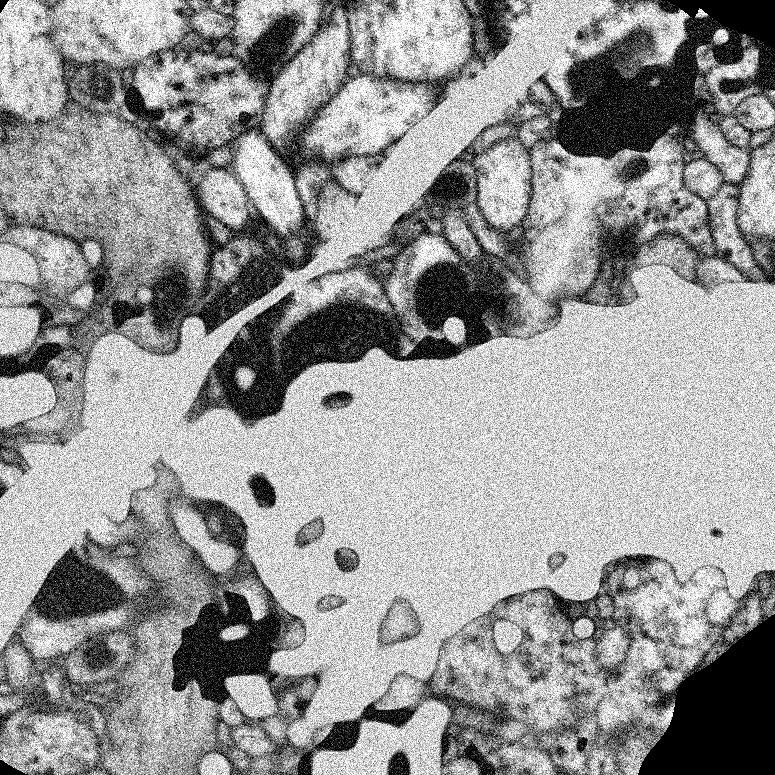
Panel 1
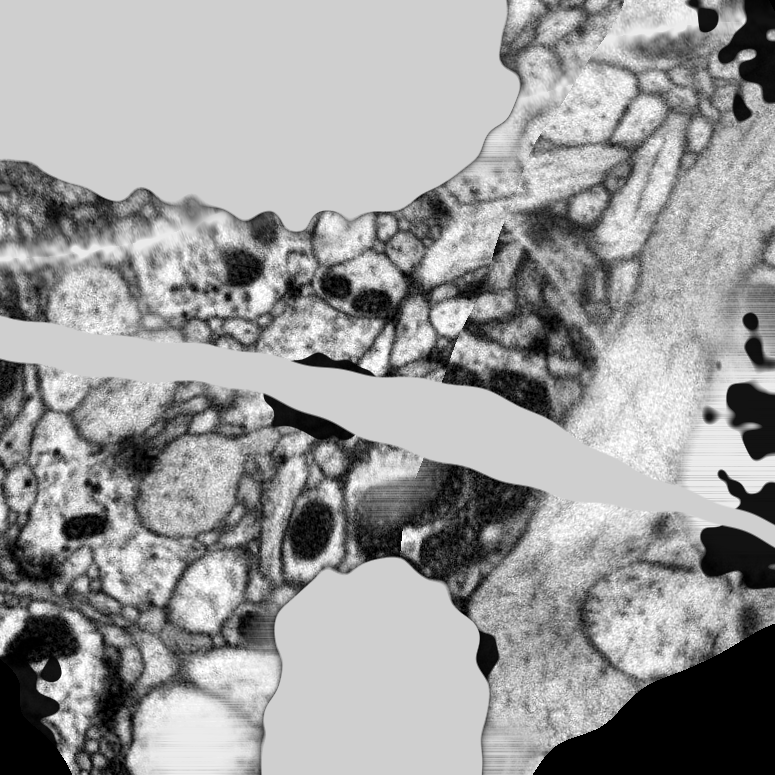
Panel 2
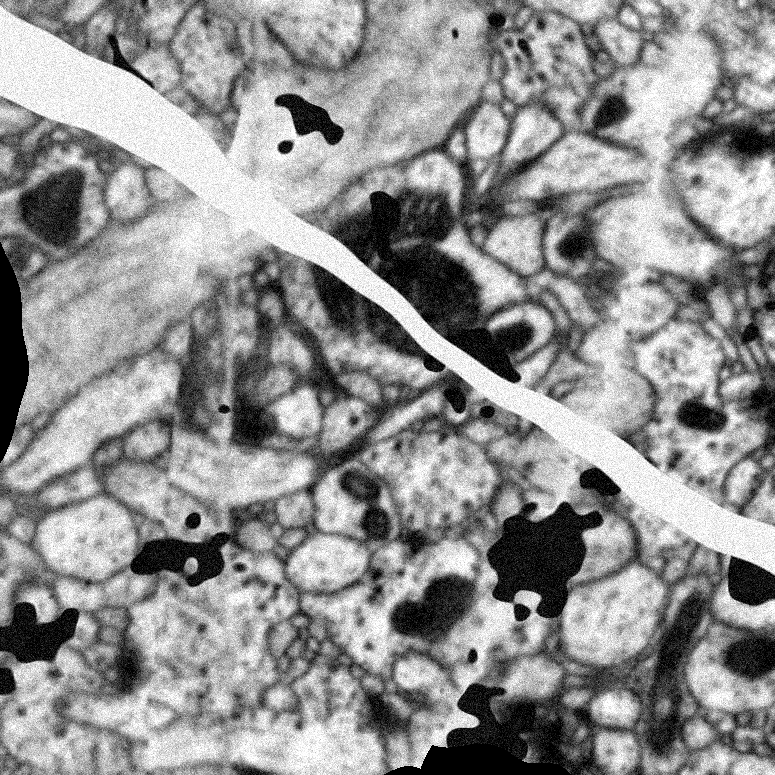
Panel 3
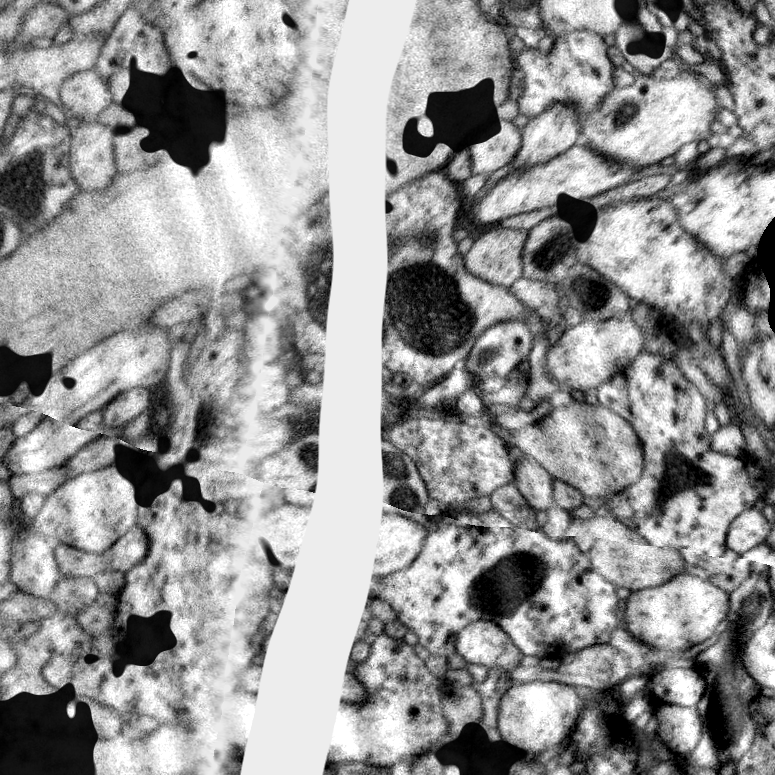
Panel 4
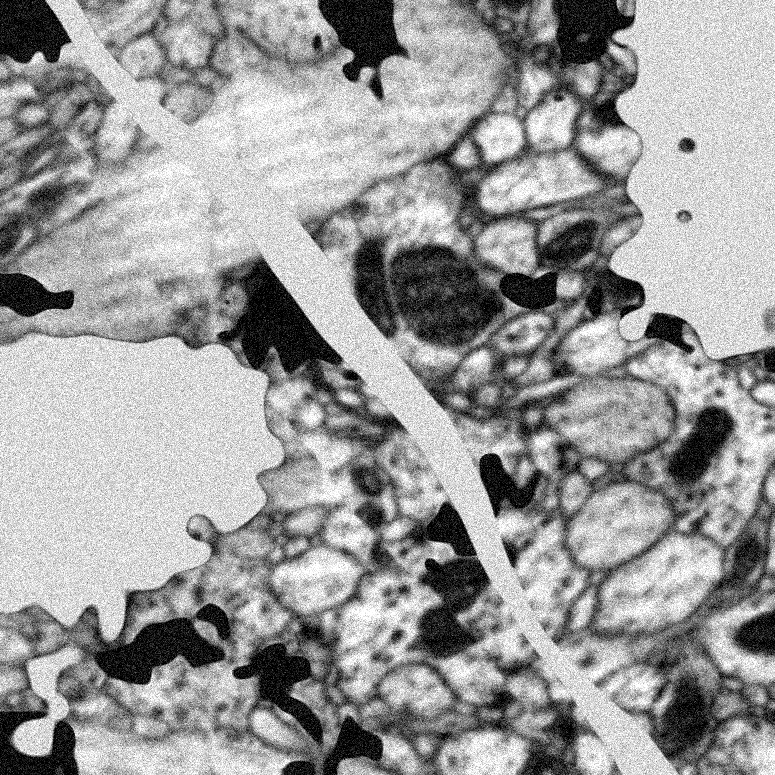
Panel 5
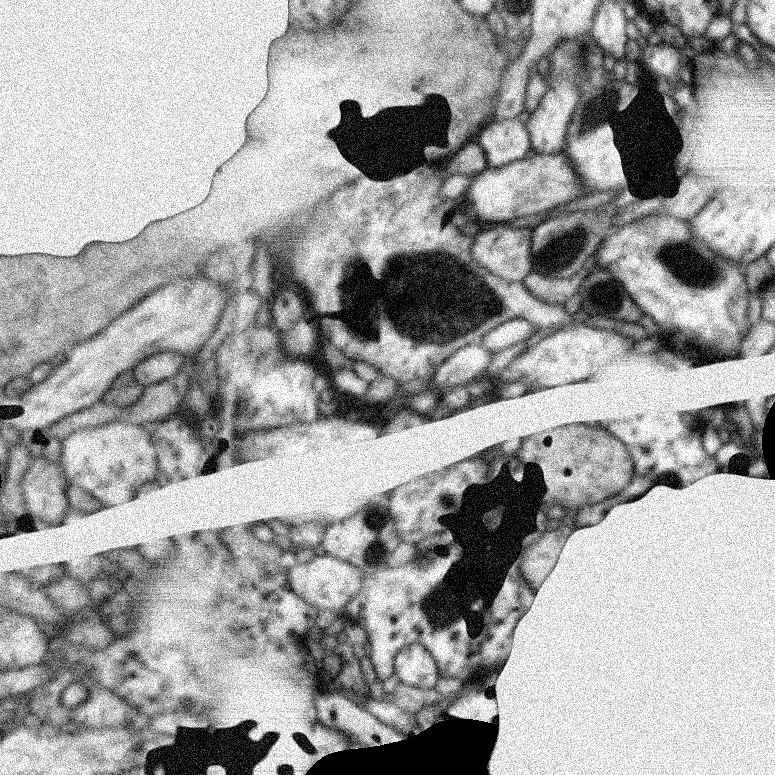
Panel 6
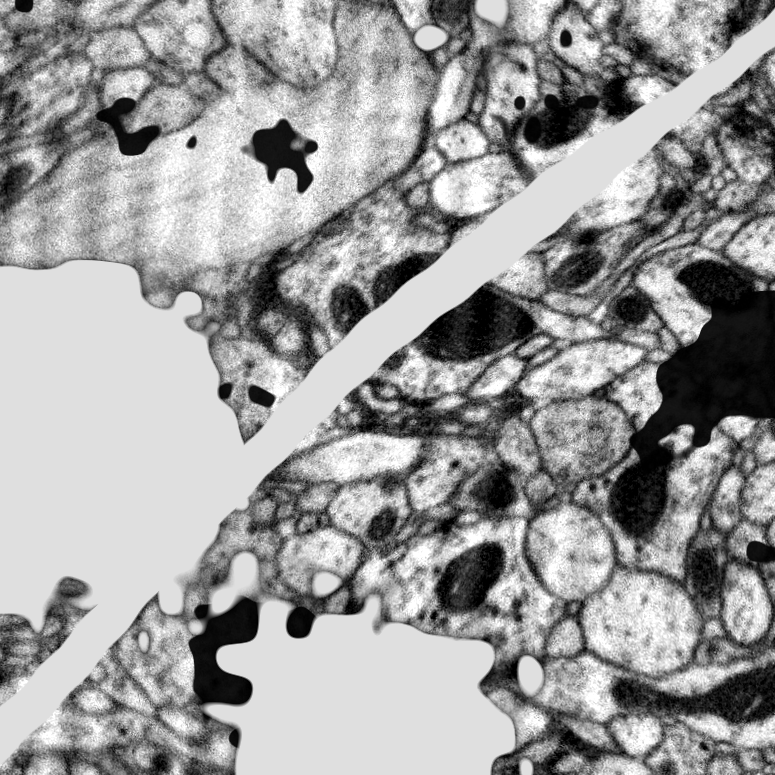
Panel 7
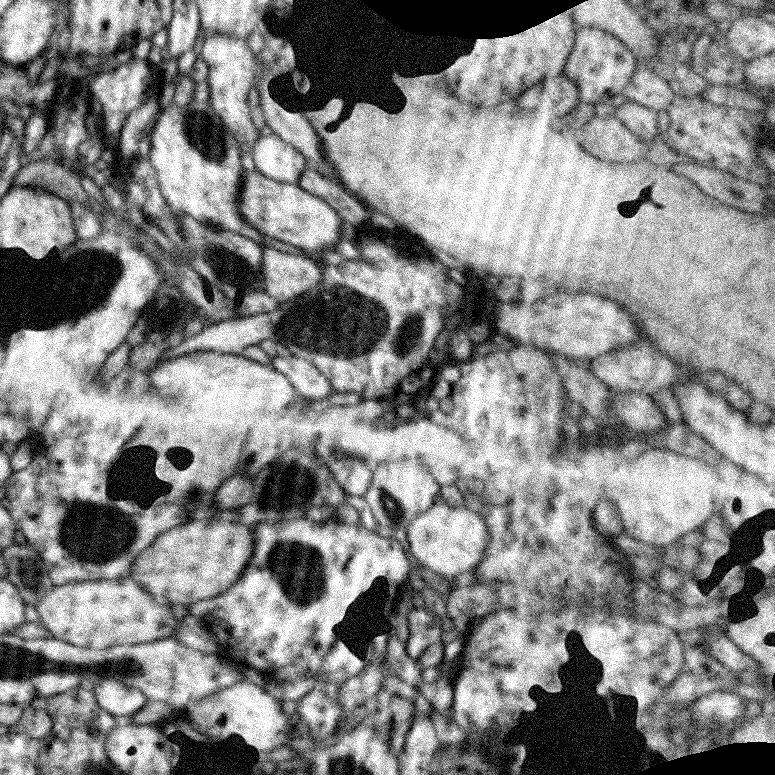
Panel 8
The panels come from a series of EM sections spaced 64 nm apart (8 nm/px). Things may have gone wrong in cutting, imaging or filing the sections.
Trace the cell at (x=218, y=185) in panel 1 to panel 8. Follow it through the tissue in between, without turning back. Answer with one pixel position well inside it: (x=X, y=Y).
(x=274, y=158)

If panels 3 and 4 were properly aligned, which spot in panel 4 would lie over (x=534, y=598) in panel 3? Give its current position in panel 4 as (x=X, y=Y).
(x=598, y=597)

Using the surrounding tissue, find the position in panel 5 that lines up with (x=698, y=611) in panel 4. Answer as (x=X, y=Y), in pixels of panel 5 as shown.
(x=684, y=582)

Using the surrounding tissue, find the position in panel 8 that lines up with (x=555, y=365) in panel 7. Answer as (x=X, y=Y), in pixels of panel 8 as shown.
(x=252, y=375)

